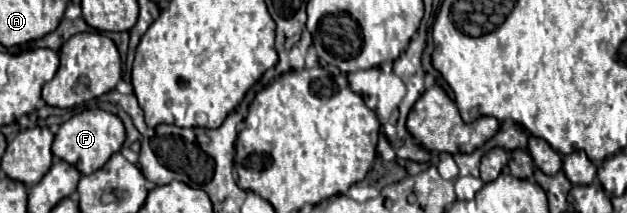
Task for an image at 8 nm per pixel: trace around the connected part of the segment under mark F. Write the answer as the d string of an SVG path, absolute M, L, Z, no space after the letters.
M92 109L92 111L82 111L60 125L52 145L52 153L58 159L74 163L74 167L78 167L82 175L90 175L100 167L104 167L104 163L114 153L120 151L120 147L124 145L124 139L126 139L126 129L118 115L112 115L102 109Z

